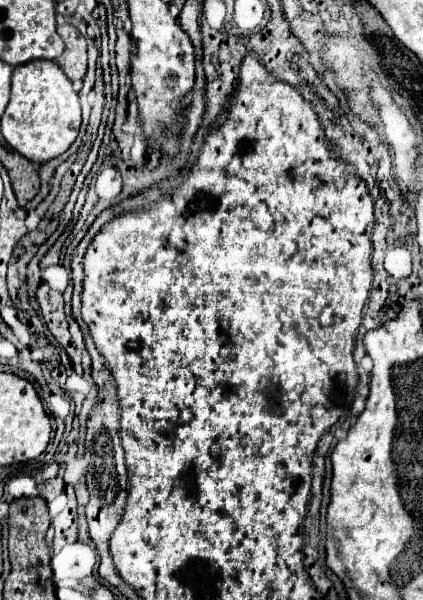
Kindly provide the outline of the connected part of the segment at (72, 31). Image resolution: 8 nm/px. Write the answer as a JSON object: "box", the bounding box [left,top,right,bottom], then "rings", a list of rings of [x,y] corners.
{"box":[57,23,87,81],"rings":[[[67,23],[59,25],[57,33],[65,41],[65,51],[57,59],[57,63],[63,67],[65,75],[71,81],[83,79],[83,75],[87,71],[87,45],[85,45],[85,37],[73,25],[67,25]]]}

